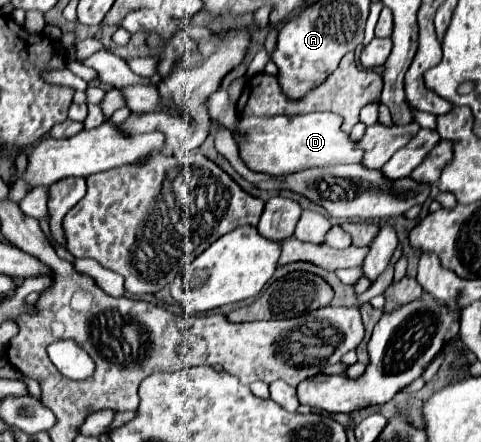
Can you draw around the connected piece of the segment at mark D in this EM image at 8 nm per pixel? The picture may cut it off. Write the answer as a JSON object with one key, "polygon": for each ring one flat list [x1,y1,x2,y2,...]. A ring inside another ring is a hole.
{"polygon":[[314,111,308,115,276,115,276,117,240,117,238,129,248,135,248,139,240,145,240,157,252,171,264,171,270,175,292,175,296,171,308,167,328,167,330,163,360,163,364,151,358,149,358,141,350,139,350,133,342,129,344,119,332,111]]}

